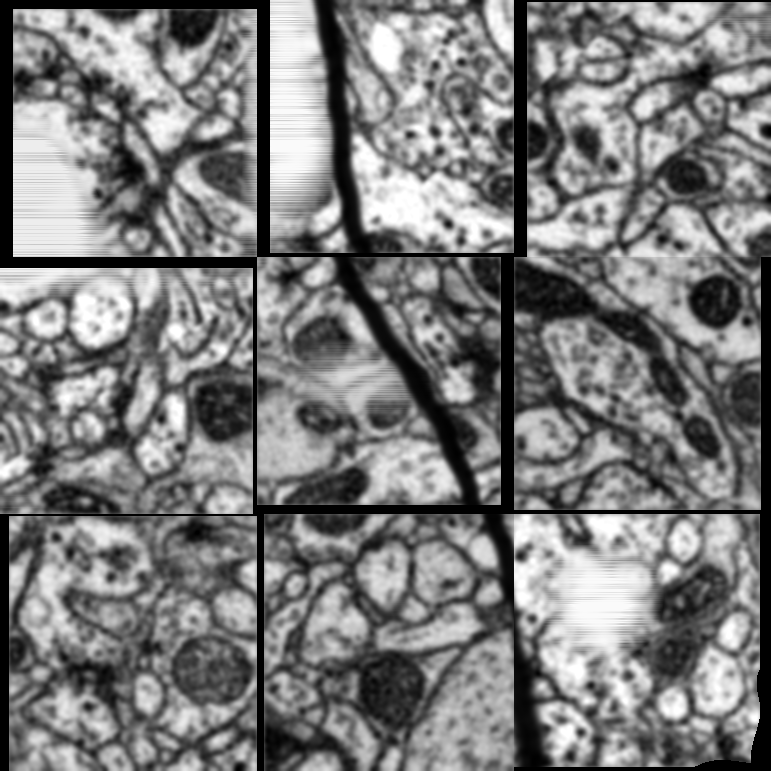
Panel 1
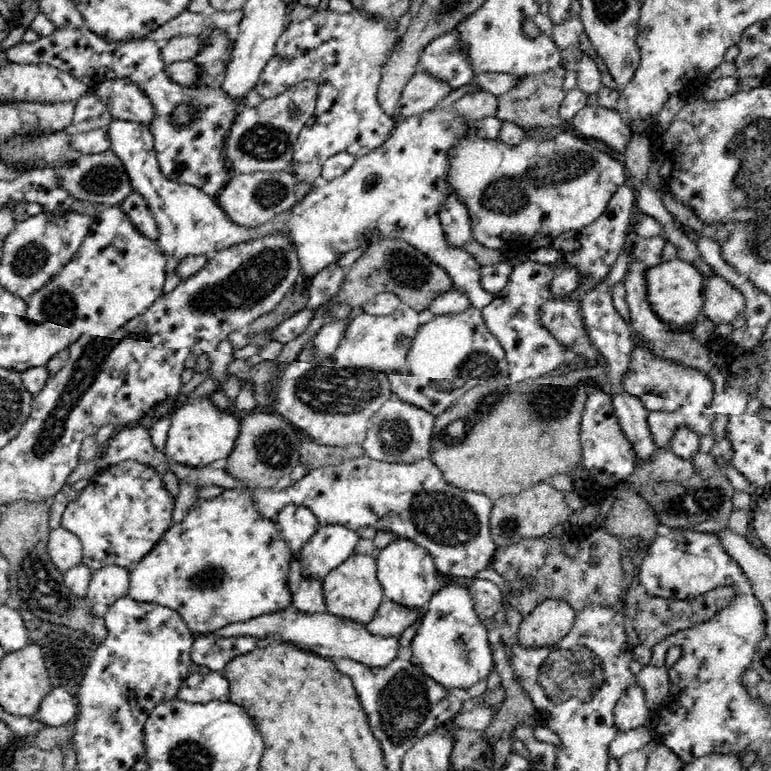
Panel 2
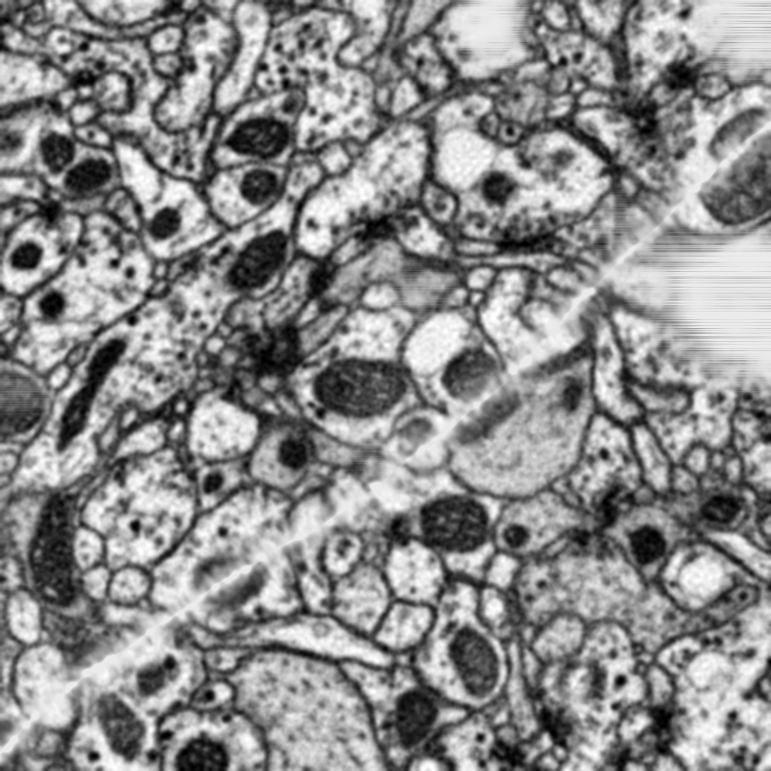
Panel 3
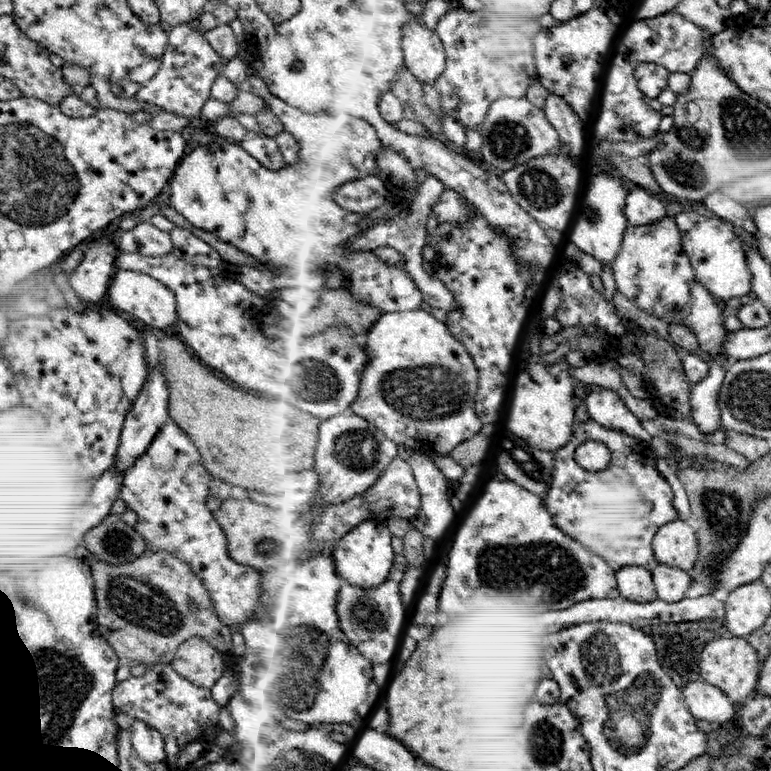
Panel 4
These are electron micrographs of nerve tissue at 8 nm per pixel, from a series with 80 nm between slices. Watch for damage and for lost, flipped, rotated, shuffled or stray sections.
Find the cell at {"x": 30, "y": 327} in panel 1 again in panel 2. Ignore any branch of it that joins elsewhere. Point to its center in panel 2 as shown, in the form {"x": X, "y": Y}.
{"x": 721, "y": 302}

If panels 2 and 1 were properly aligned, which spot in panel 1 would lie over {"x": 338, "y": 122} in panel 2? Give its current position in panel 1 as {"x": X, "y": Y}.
{"x": 426, "y": 129}

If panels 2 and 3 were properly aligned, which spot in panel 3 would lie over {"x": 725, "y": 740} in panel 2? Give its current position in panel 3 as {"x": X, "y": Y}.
{"x": 733, "y": 746}

